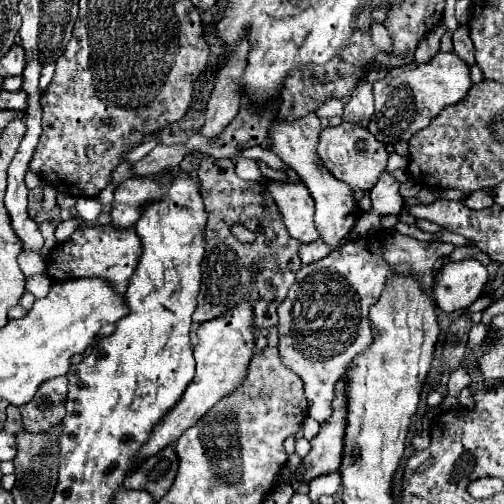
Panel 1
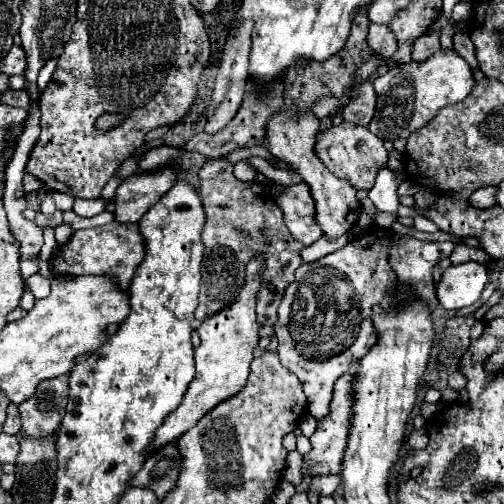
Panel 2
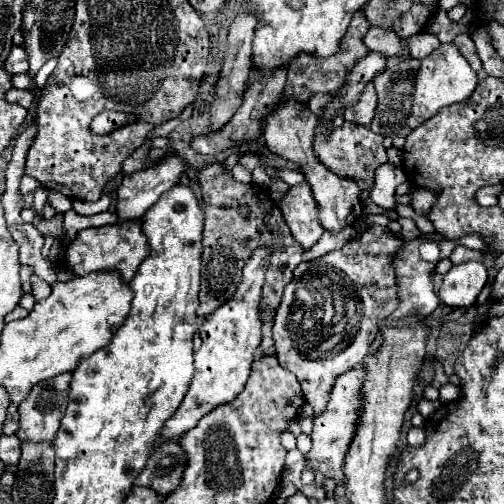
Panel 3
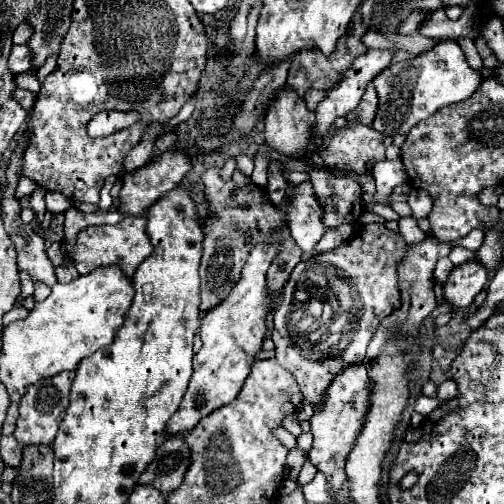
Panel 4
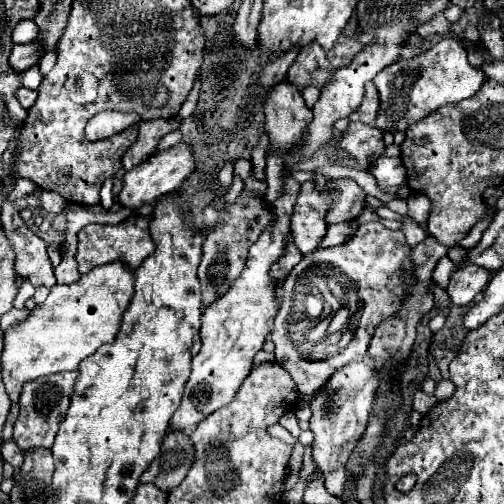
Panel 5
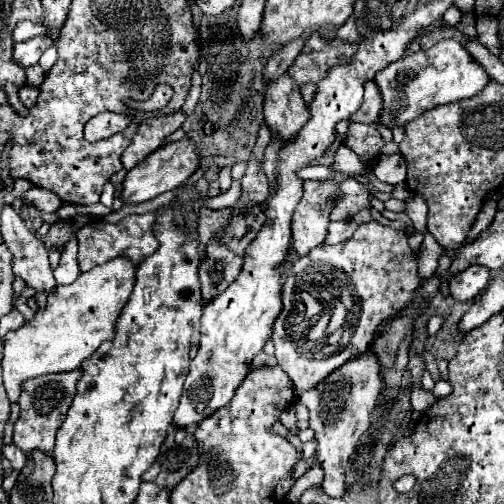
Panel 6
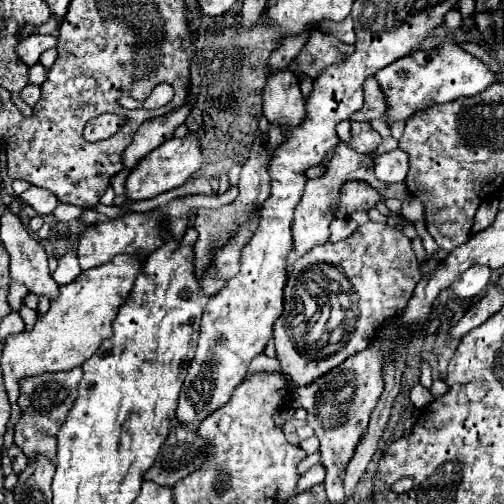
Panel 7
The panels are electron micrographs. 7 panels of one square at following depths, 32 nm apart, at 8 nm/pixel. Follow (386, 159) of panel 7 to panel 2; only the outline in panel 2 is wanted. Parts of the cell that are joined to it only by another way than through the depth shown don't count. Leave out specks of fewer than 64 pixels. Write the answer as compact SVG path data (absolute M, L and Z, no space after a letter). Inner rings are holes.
M382 168L376 176L374 188L368 192L368 198L374 202L378 212L398 212L400 198L398 198L398 186L402 184L402 176L398 172L392 172L388 168Z

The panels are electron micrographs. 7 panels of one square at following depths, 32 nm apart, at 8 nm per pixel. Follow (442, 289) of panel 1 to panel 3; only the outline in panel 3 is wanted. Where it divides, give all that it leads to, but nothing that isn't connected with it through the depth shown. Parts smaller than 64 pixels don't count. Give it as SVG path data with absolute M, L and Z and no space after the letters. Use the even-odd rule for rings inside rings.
M464 262L452 266L442 278L438 298L448 308L468 308L476 302L488 284L488 270L482 262Z

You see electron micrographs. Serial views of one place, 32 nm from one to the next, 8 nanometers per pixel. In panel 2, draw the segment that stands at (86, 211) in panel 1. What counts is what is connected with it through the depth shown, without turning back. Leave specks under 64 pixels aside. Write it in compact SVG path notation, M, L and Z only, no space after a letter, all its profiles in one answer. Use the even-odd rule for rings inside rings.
M78 198L74 202L74 212L78 216L82 216L82 218L92 218L92 216L104 212L104 208L106 208L106 202L102 198L96 198L96 200L82 200L82 198Z

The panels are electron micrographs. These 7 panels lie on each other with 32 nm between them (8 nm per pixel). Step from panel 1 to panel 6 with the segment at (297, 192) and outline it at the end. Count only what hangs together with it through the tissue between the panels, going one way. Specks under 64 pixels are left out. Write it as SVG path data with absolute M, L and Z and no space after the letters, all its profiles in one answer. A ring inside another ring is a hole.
M340 174L328 180L306 180L304 194L292 216L292 246L300 256L320 246L328 234L328 216L340 182L348 178Z

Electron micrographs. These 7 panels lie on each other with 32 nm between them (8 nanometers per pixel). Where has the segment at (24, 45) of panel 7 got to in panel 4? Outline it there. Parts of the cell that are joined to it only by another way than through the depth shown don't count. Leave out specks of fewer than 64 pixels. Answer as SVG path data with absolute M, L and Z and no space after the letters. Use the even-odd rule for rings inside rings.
M14 46L8 58L8 68L12 74L22 74L30 70L30 48L28 46Z

